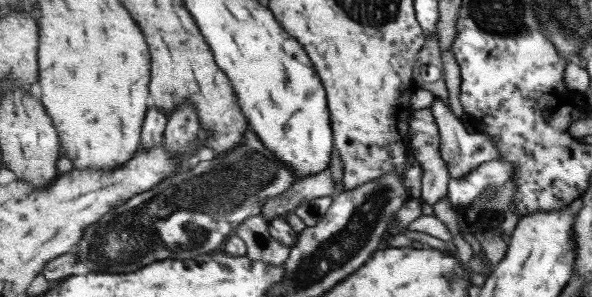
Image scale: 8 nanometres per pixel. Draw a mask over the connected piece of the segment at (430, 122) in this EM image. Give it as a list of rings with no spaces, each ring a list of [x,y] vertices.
[[[431,107],[414,110],[410,120],[410,147],[423,166],[422,199],[435,205],[448,197],[451,175],[442,159],[441,133]]]

